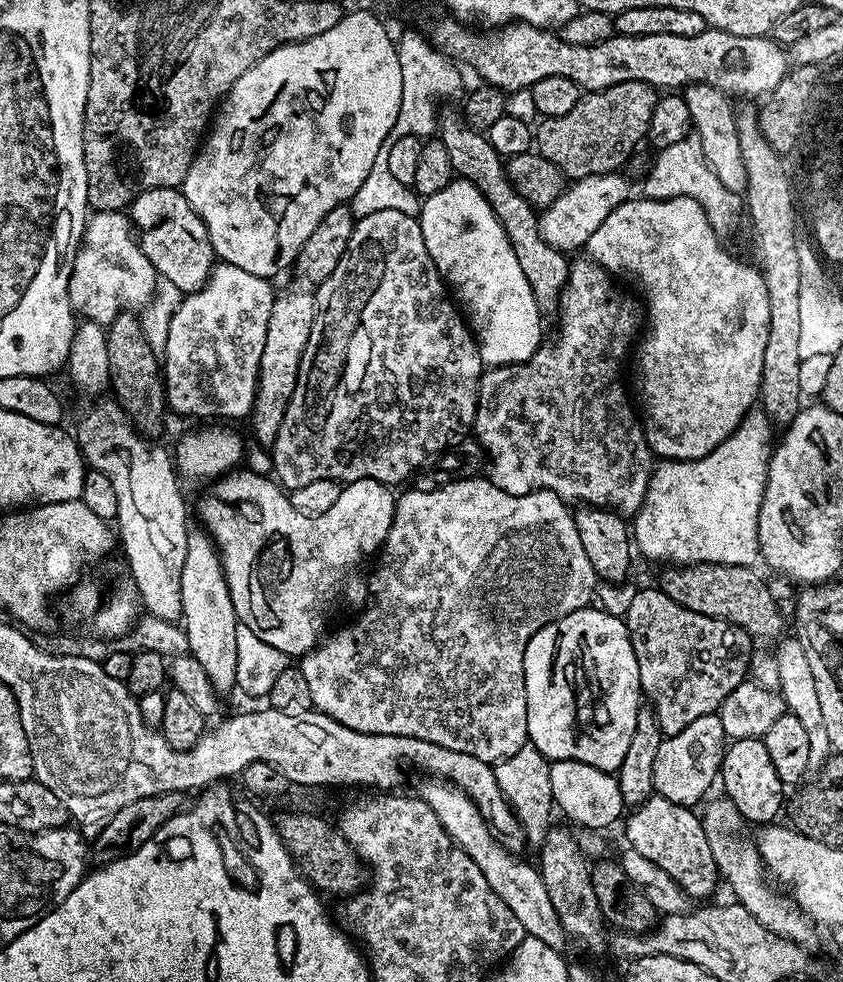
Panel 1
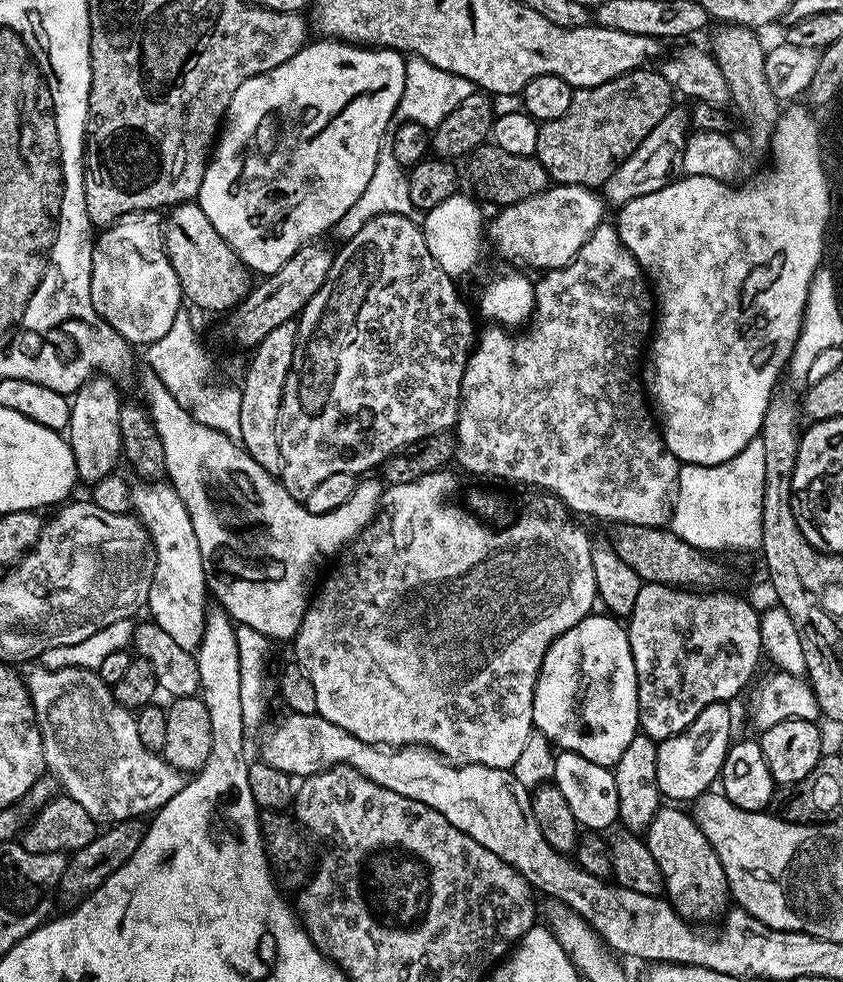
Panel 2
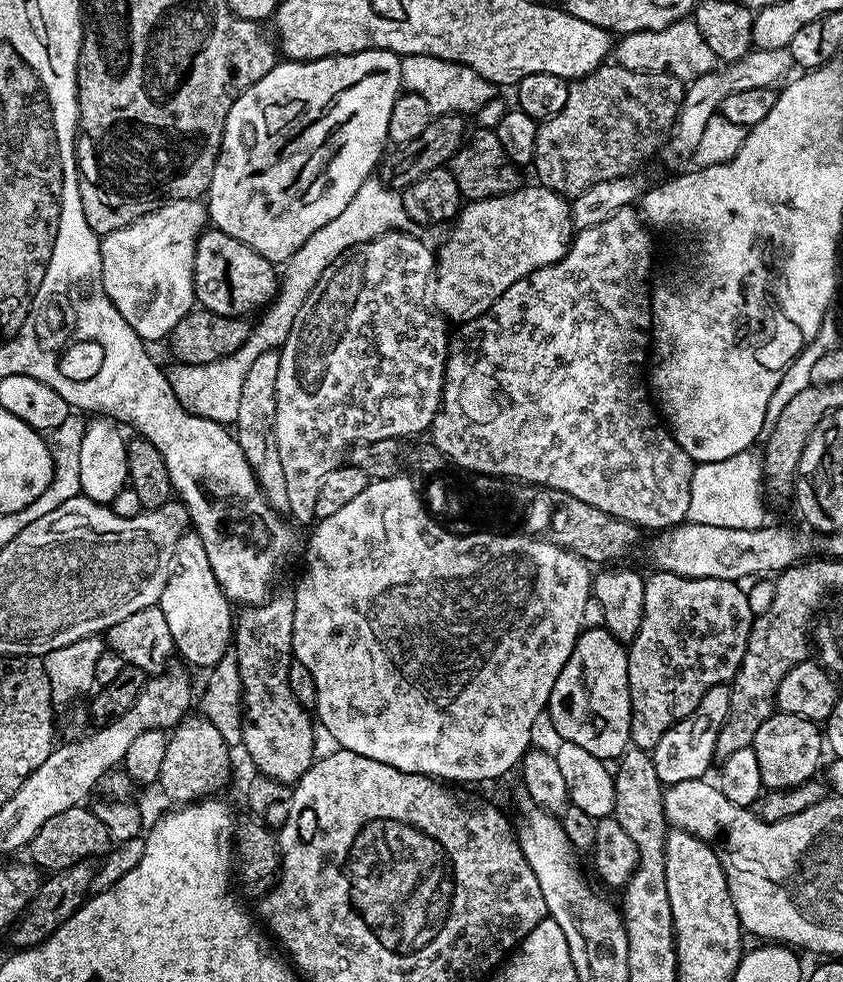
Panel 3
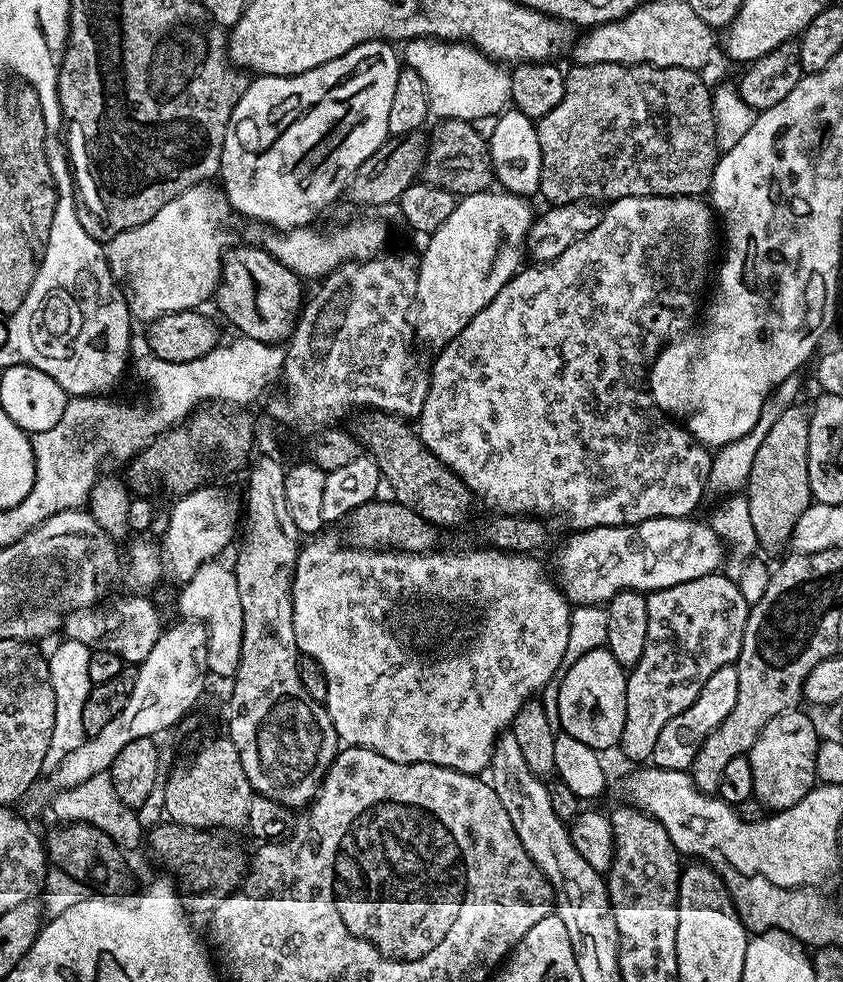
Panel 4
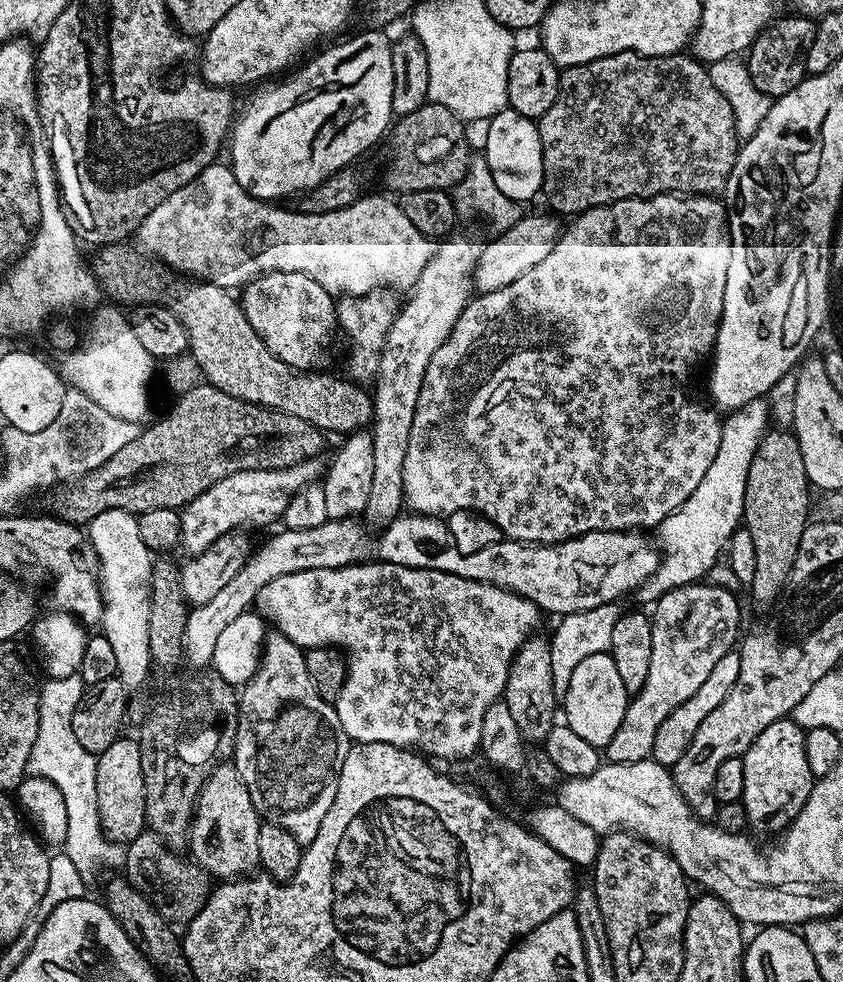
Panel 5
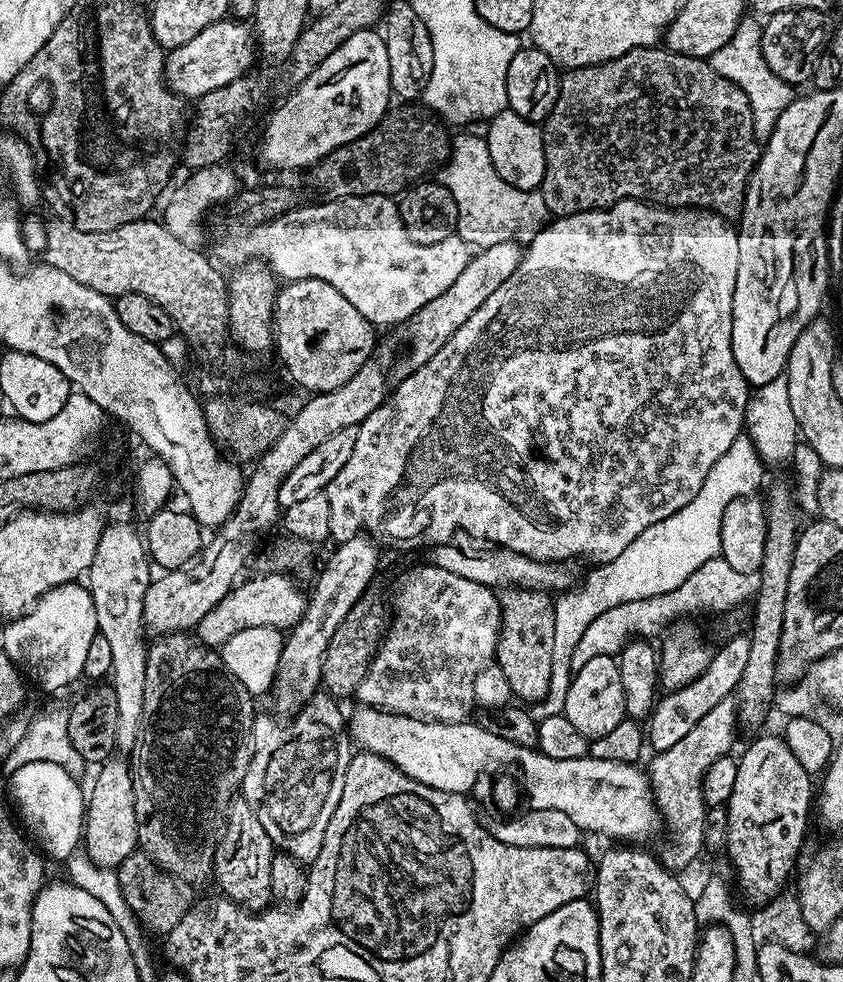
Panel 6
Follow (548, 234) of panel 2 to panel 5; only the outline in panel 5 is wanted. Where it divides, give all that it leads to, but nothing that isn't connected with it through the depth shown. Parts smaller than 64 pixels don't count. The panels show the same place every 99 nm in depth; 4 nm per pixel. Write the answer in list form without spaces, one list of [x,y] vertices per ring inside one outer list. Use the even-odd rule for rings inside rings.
[[[449,237],[437,245],[434,258],[409,293],[406,304],[401,305],[387,332],[379,370],[374,378],[373,423],[370,428],[374,450],[374,474],[371,476],[370,494],[362,518],[372,526],[382,528],[401,515],[404,506],[403,466],[412,419],[415,417],[422,378],[425,377],[434,351],[457,329],[462,310],[474,296],[474,274],[480,260],[481,245],[466,238]]]

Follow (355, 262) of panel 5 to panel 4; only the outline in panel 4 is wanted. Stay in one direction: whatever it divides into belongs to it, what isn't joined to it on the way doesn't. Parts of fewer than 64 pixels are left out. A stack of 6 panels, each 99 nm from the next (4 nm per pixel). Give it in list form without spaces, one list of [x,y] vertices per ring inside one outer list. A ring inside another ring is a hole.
[[[205,182],[190,186],[166,202],[154,218],[107,241],[108,265],[133,321],[151,322],[162,314],[199,309],[200,303],[215,293],[224,253],[241,243],[245,221],[233,212],[223,187],[214,185]],[[352,220],[333,232],[319,232],[316,226],[301,226],[287,230],[264,230],[259,243],[282,266],[301,278],[316,276],[323,278],[342,264],[351,260],[369,260],[371,256],[379,256],[385,251],[384,243],[388,240],[388,228],[380,220]]]

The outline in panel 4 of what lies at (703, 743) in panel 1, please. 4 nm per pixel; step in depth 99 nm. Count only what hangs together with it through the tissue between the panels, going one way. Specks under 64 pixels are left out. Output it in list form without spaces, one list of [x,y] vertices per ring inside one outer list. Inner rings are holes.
[[[735,664],[722,666],[722,670],[714,670],[714,674],[706,678],[706,686],[702,686],[698,698],[694,698],[694,702],[690,702],[690,706],[682,710],[682,714],[670,718],[670,722],[662,726],[658,742],[654,742],[651,763],[657,768],[679,772],[691,769],[694,754],[698,754],[702,742],[706,742],[706,738],[720,725],[722,718],[726,718],[726,714],[734,710],[736,699],[738,699],[738,670]]]

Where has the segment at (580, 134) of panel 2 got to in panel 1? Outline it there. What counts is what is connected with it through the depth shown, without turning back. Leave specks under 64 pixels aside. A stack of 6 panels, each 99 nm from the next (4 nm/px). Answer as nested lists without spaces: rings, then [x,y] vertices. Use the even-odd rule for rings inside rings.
[[[618,82],[597,92],[584,92],[572,110],[562,117],[541,119],[534,128],[534,148],[542,158],[554,162],[569,181],[591,175],[619,173],[632,156],[639,140],[648,134],[650,118],[658,99],[657,89],[646,82]]]

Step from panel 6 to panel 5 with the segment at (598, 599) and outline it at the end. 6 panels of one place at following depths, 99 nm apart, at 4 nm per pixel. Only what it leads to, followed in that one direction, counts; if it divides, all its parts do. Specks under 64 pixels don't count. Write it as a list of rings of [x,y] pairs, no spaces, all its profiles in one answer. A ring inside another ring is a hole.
[[[764,398],[751,400],[729,416],[732,417],[723,421],[724,433],[720,449],[710,470],[706,470],[706,478],[698,482],[698,490],[694,490],[694,494],[682,502],[678,511],[671,512],[658,525],[658,544],[662,549],[660,565],[651,578],[636,589],[635,599],[655,602],[670,590],[703,581],[721,559],[732,535],[741,527],[747,475],[755,452],[759,450],[760,443],[770,428],[769,401]]]

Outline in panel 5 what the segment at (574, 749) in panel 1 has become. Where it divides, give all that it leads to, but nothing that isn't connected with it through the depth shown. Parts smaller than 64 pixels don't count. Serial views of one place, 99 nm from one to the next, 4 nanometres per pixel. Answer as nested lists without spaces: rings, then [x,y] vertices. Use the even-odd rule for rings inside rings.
[[[607,652],[591,654],[582,659],[570,676],[569,690],[562,697],[563,723],[568,724],[574,734],[602,750],[610,738],[614,738],[618,726],[622,726],[629,699],[630,693],[622,686],[612,655]]]

